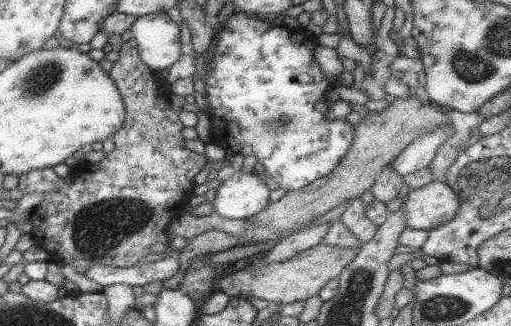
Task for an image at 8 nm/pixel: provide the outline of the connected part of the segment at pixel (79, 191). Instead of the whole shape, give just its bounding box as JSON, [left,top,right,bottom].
[18,38,207,274]

